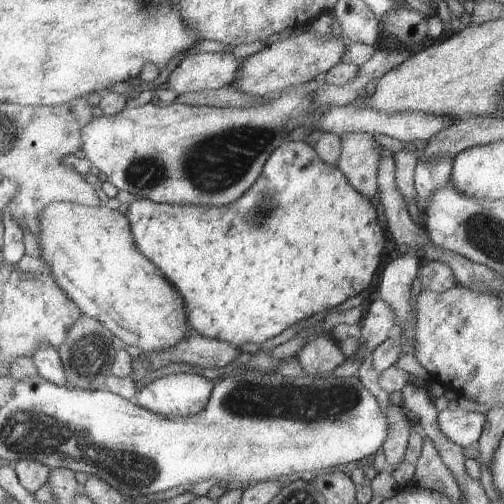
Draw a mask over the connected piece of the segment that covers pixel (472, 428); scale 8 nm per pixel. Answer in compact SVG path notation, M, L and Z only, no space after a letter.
M458 408L455 411L445 409L437 414L437 425L444 436L459 444L463 449L479 442L485 423L485 415Z

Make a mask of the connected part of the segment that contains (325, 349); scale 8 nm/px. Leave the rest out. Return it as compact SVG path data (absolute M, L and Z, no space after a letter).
M318 335L307 342L296 357L308 376L332 373L347 359L340 349L340 344L334 341L332 335Z

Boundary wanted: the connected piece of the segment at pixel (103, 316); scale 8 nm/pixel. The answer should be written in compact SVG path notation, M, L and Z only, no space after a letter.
M62 201L52 203L46 208L44 215L41 216L41 225L42 230L39 234L39 238L37 238L41 250L40 258L50 266L52 274L58 279L62 288L65 288L66 292L74 299L74 302L78 304L78 308L81 309L81 312L89 317L102 321L102 324L107 326L108 330L110 330L114 336L123 340L127 347L137 346L144 353L161 351L163 348L173 347L175 344L178 344L178 341L192 335L192 330L187 323L187 315L185 314L185 304L182 295L169 280L166 280L163 272L158 270L158 266L151 260L148 260L137 247L137 241L135 241L133 237L132 225L129 223L129 217L126 214L122 214L118 209L111 209L107 205L89 207L77 202Z

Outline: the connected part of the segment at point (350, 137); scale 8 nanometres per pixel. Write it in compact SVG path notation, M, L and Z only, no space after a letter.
M343 134L337 168L368 201L376 202L379 190L377 168L382 146L371 134Z

